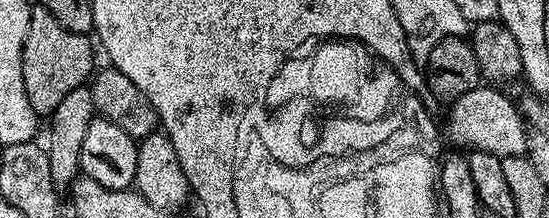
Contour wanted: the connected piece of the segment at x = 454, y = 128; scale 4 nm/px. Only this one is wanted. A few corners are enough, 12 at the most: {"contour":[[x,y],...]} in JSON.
{"contour":[[492,85],[458,97],[447,142],[501,157],[524,155],[519,106]]}

